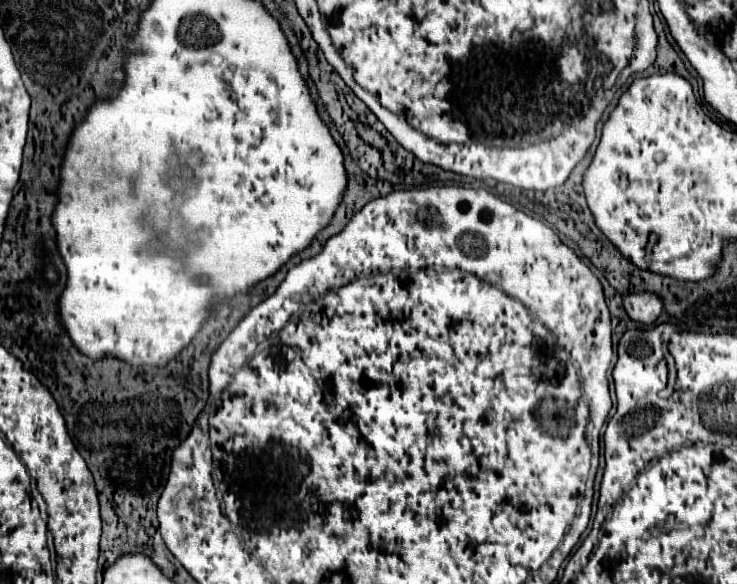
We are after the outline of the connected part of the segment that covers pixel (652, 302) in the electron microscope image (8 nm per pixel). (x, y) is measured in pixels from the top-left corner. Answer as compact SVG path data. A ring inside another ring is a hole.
M634 292L624 298L624 308L632 320L650 326L660 316L662 298L654 292Z

